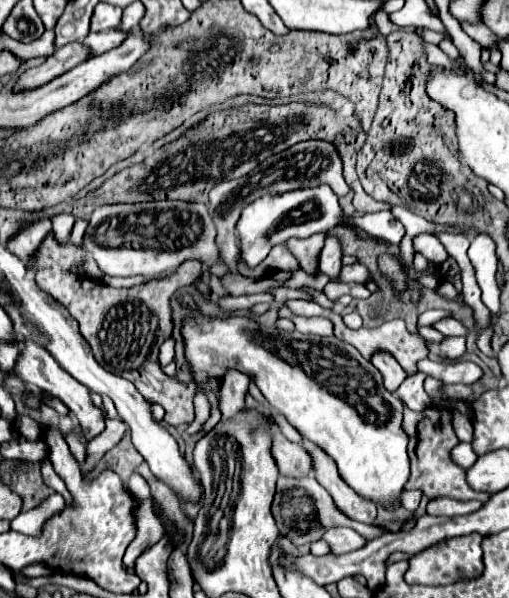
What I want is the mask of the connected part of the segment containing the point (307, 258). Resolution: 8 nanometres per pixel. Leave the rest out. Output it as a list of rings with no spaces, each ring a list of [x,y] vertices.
[[[315,233],[307,239],[299,239],[299,237],[291,237],[287,239],[287,249],[299,259],[299,263],[303,265],[301,269],[307,271],[307,273],[317,273],[317,267],[315,265],[315,259],[319,257],[319,251],[323,249],[323,239],[325,239],[325,233]]]

